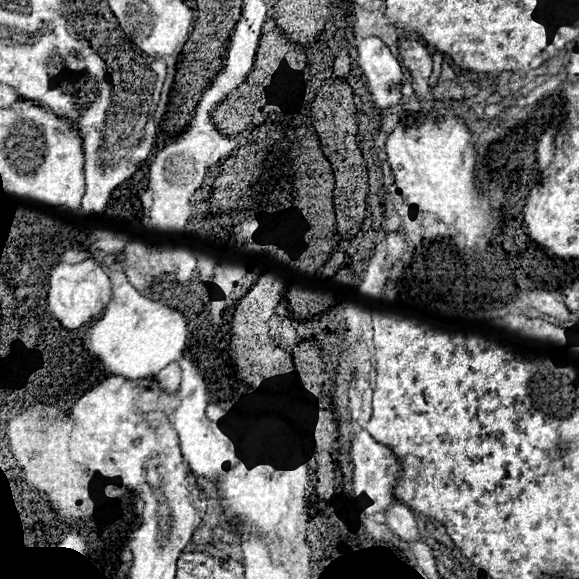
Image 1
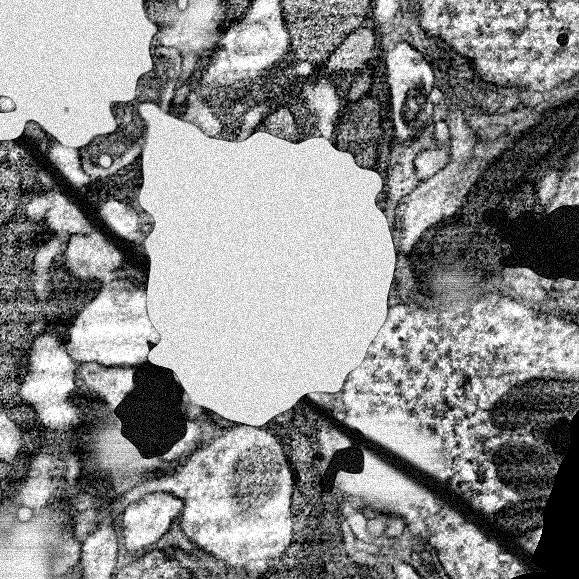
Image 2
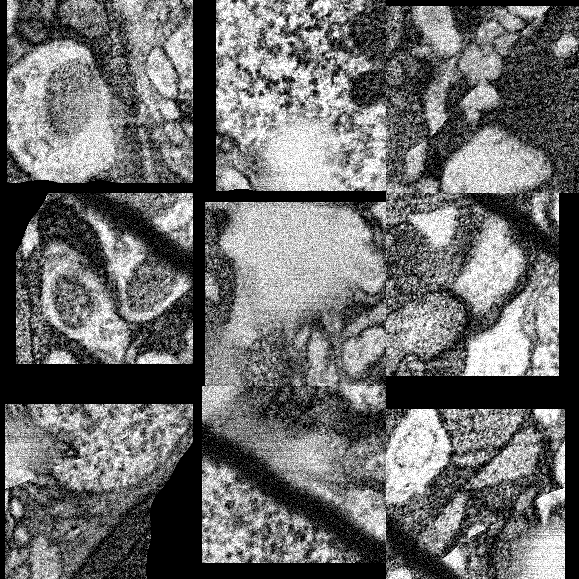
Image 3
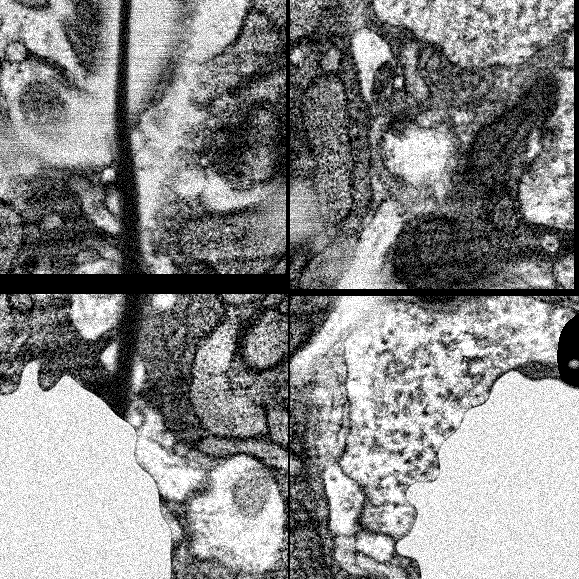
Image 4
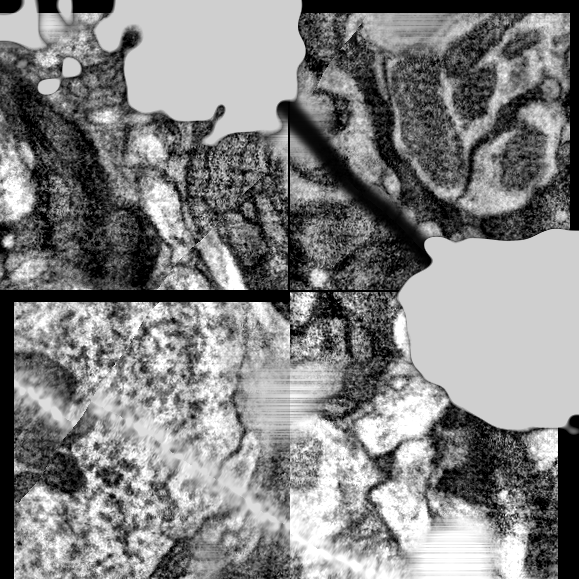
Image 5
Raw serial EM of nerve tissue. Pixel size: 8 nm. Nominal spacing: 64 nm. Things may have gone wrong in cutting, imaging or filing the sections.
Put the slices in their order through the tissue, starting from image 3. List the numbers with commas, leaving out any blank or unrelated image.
3, 2, 5, 4, 1

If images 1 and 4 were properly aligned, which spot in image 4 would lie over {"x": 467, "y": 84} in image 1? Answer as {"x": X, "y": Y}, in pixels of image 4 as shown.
{"x": 454, "y": 75}

